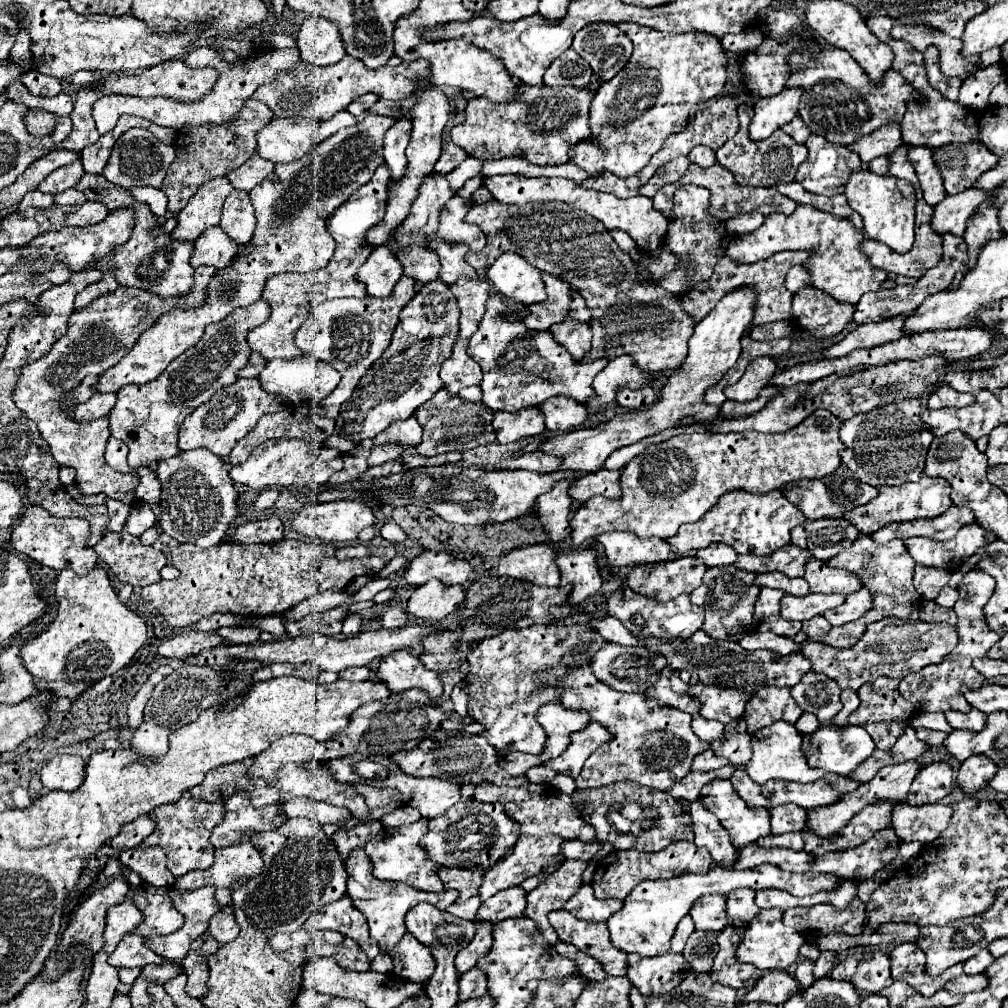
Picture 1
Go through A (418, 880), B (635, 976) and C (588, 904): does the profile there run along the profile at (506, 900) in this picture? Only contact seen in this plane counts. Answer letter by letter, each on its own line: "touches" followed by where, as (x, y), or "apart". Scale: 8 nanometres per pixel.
A: apart
B: apart
C: apart

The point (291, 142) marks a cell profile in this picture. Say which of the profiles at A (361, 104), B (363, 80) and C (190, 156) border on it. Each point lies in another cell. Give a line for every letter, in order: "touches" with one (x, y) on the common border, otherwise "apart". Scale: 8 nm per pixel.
A: touches (351, 114)
B: touches (310, 118)
C: touches (259, 131)

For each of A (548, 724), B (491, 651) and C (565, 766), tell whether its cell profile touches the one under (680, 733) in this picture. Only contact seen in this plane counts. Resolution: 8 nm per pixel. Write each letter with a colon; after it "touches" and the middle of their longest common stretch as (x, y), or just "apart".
A: touches (576, 709)
B: touches (565, 676)
C: touches (599, 746)

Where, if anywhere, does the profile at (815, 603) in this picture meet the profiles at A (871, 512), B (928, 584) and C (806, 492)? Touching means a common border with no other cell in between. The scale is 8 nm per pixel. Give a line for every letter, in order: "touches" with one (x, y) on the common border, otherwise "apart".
A: apart
B: apart
C: apart

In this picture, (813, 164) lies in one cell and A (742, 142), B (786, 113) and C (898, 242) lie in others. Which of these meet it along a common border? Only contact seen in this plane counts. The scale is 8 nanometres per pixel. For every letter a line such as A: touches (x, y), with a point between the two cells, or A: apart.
A: touches (802, 161)
B: apart
C: touches (848, 177)

